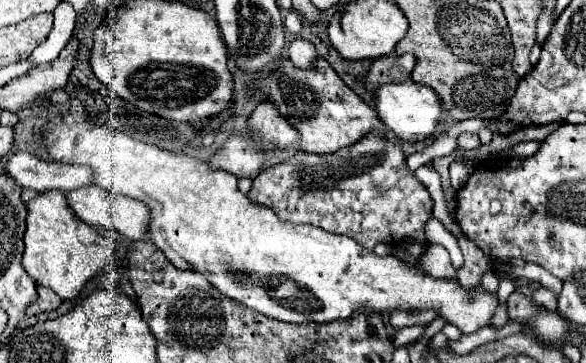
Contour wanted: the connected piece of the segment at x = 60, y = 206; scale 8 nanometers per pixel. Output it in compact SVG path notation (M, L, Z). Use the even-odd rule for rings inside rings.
M49 190L47 194L37 196L27 204L27 230L25 230L25 252L23 252L23 268L27 274L41 286L51 288L61 300L75 300L81 294L81 288L95 275L102 272L105 266L114 261L114 250L109 240L101 240L101 236L87 224L79 222L75 214L67 210L67 202L61 190Z

